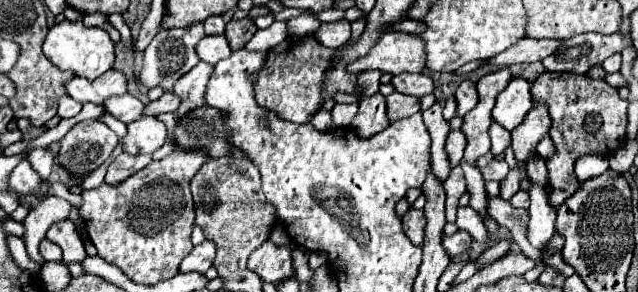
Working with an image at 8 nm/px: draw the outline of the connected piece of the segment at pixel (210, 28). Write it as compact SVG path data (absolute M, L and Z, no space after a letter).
M209 17L203 21L205 35L219 35L225 31L225 21L221 17Z

